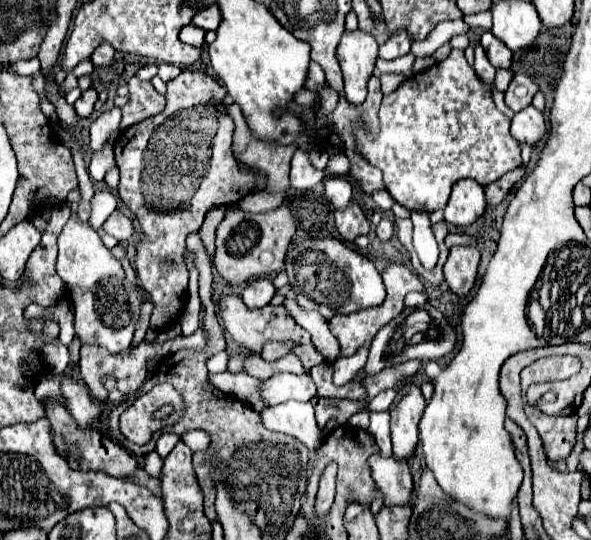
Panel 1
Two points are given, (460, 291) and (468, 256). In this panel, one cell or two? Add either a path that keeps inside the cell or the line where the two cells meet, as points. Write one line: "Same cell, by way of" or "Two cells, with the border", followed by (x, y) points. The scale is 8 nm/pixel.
Same cell, by way of (467, 286), (464, 264)

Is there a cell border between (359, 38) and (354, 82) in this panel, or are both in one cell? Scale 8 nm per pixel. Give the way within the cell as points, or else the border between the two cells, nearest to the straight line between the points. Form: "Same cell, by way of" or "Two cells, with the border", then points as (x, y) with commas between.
Same cell, by way of (351, 60)

